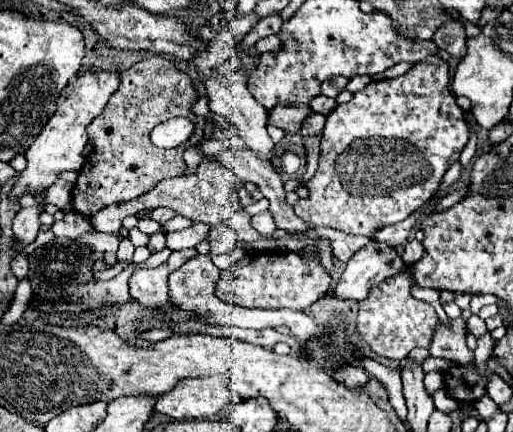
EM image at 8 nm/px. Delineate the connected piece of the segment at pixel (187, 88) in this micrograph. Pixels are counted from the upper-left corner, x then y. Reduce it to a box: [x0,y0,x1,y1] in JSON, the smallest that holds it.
[72,55,204,217]

